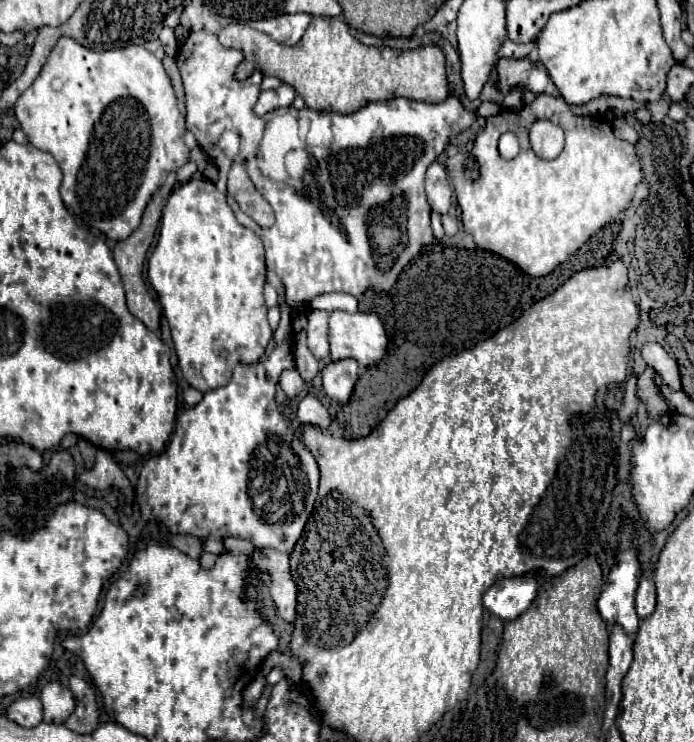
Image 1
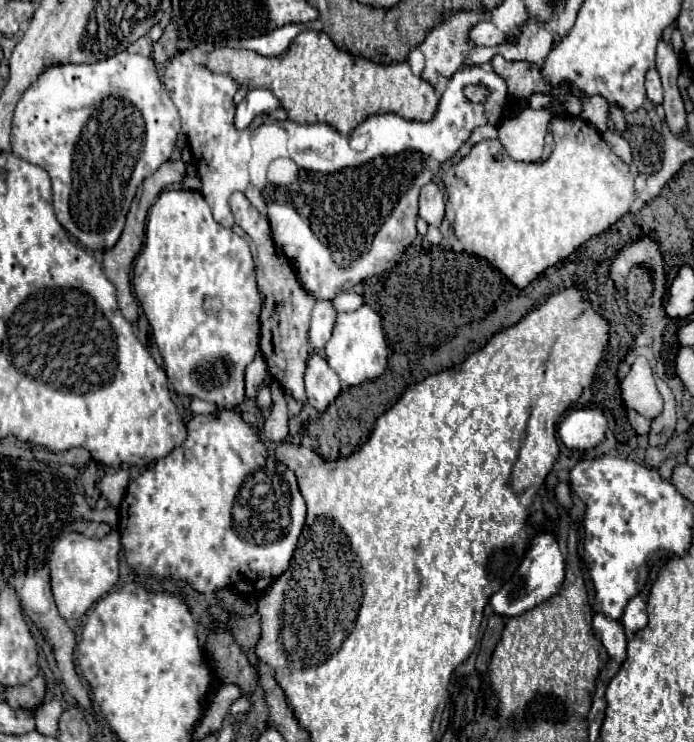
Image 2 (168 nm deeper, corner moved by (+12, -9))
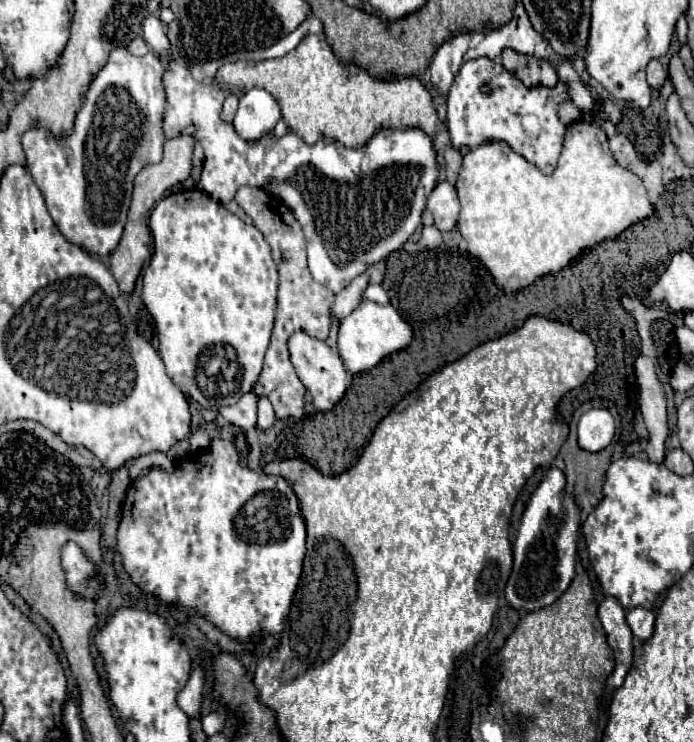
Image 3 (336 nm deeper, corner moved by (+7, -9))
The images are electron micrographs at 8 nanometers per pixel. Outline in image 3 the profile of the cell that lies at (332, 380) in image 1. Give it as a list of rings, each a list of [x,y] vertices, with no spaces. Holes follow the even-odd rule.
[[[301,331],[293,333],[289,339],[289,353],[291,353],[291,363],[297,369],[299,379],[303,381],[303,385],[307,387],[309,395],[313,397],[313,405],[317,407],[317,411],[329,411],[333,409],[333,405],[337,405],[341,401],[341,397],[345,395],[351,377],[345,373],[341,357],[329,349],[329,345],[325,341],[313,339]]]

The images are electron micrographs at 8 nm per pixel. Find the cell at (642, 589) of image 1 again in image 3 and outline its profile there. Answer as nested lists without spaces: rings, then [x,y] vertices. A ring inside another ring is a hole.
[[[635,607],[631,611],[627,611],[627,623],[633,631],[635,637],[639,637],[641,641],[649,639],[653,633],[653,623],[655,623],[655,615],[643,607]]]

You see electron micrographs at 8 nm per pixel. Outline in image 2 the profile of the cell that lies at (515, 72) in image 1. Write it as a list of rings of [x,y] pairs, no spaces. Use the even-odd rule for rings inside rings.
[[[494,55],[492,59],[494,71],[506,81],[508,93],[516,99],[528,99],[532,93],[548,93],[550,83],[544,81],[544,89],[540,89],[540,67],[528,61],[506,61],[502,55]]]

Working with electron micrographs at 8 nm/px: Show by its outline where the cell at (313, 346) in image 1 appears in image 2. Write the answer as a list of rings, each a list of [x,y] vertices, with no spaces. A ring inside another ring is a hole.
[[[318,301],[312,311],[312,323],[310,323],[310,347],[314,351],[322,351],[326,341],[332,335],[334,323],[336,323],[336,309],[332,301]]]

